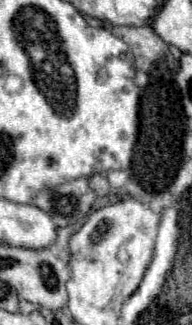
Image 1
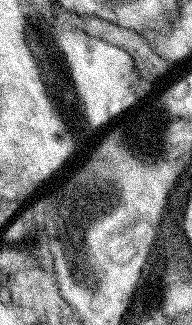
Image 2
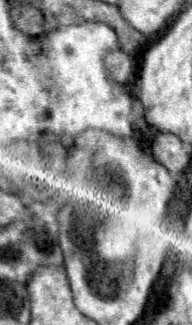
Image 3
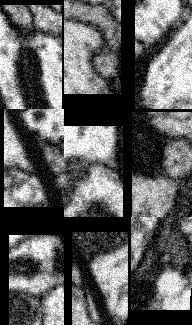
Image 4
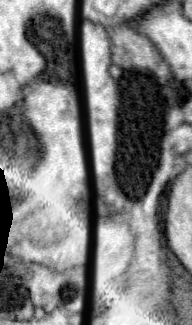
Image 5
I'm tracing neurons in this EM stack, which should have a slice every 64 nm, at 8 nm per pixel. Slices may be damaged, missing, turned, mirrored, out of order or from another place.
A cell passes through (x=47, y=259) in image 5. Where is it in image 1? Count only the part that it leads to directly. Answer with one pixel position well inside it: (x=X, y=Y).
(x=3, y=221)

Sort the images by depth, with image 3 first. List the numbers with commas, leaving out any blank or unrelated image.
3, 4, 2, 1, 5

